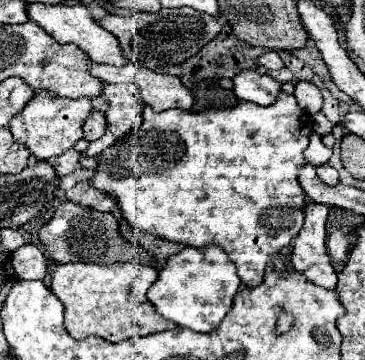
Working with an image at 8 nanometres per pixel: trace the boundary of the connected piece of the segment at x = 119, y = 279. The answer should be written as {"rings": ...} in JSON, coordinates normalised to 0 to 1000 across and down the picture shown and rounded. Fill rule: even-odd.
{"rings":[[[318,728],[301,739],[268,733],[153,733],[142,744],[137,806],[175,844],[175,906],[208,944],[268,933],[296,950],[334,950],[449,917],[477,917],[471,889],[449,889],[400,828],[405,800],[427,783],[433,756],[416,739],[378,728]]]}

